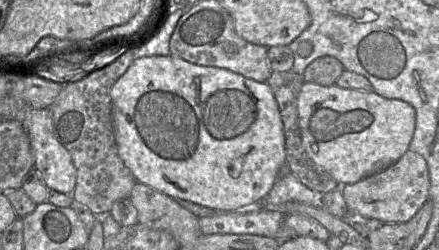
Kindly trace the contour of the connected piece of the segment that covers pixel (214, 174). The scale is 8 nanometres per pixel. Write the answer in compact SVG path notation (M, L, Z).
M153 55L135 59L111 88L113 131L118 155L137 182L143 183L173 199L181 199L219 212L233 212L256 202L263 202L278 178L278 170L286 163L285 137L277 101L266 82L257 82L228 69L201 66L169 55Z

